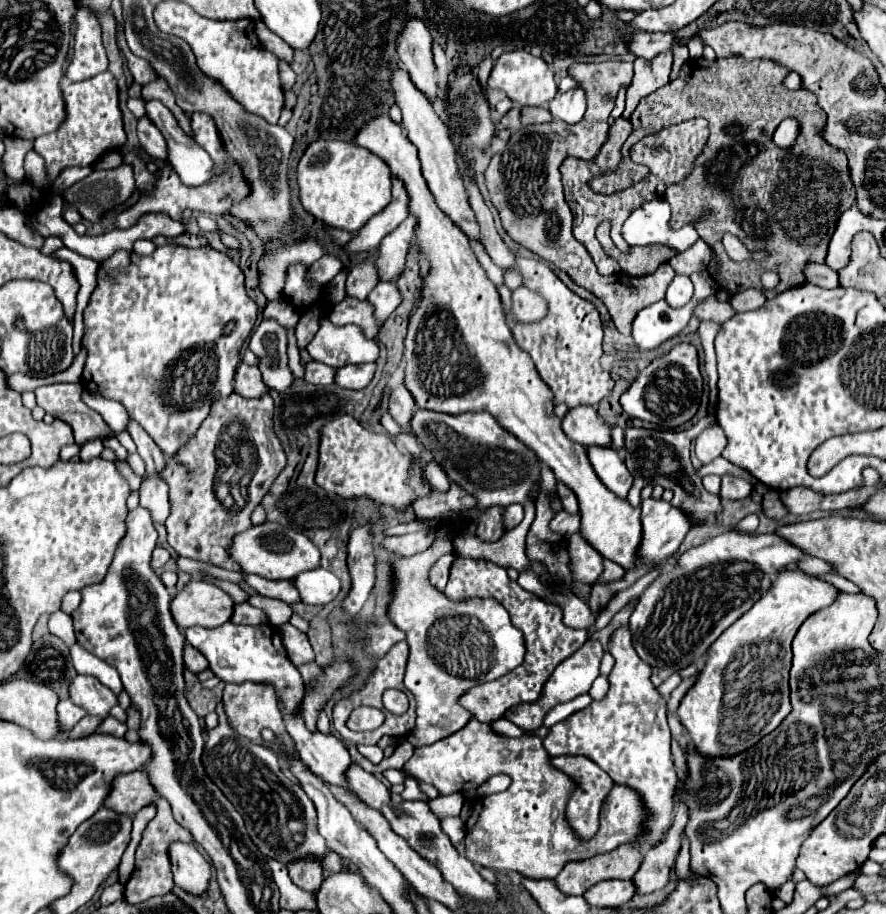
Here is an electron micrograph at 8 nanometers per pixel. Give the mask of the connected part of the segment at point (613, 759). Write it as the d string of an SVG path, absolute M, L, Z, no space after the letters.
M628 626L618 628L610 642L608 652L614 656L614 668L608 676L608 694L566 720L554 724L544 738L544 748L550 756L584 754L592 758L616 784L636 790L646 808L644 832L632 842L638 850L654 848L662 842L664 834L674 820L674 794L678 778L670 752L670 726L666 722L666 698L650 682L652 668L644 664L632 646L632 632Z

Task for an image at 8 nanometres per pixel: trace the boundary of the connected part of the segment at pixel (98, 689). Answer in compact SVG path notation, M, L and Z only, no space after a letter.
M76 676L68 690L70 700L92 716L106 718L110 708L118 704L118 698L110 692L110 688L100 684L100 680L94 676Z

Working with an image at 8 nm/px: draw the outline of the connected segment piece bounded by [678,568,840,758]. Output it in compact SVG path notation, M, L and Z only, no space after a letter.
M800 568L794 570L782 570L778 572L778 578L774 580L772 588L746 612L742 618L738 618L722 636L710 646L708 660L704 670L698 674L696 684L688 690L688 694L682 698L678 706L678 716L682 726L686 728L692 746L698 750L698 754L706 758L732 758L754 744L758 744L766 734L778 728L778 724L790 714L790 700L788 700L788 670L792 662L792 650L790 644L806 620L806 616L812 616L814 612L830 606L836 602L840 590L836 586L828 584L822 578L810 576L802 572Z

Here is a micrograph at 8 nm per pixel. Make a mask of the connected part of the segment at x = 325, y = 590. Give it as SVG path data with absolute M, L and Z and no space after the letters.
M324 568L302 572L292 580L292 584L296 586L304 604L328 604L340 592L340 580Z

